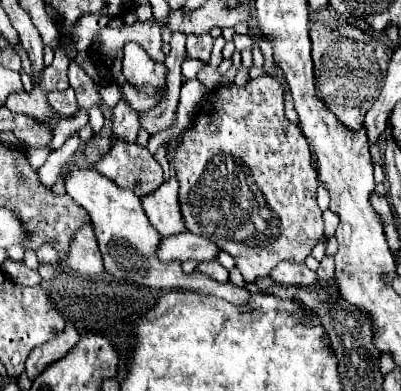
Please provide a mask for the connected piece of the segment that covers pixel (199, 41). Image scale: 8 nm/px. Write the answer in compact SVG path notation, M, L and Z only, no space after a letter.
M206 32L206 34L190 34L186 40L186 56L188 58L198 58L208 62L210 60L210 50L212 50L212 42L214 38Z

